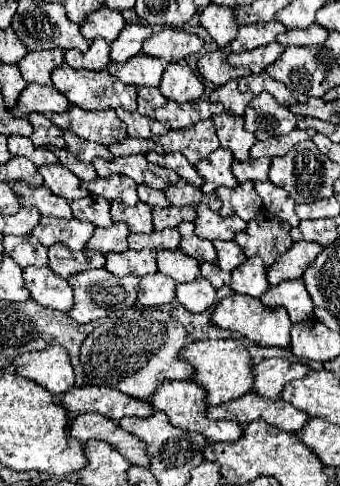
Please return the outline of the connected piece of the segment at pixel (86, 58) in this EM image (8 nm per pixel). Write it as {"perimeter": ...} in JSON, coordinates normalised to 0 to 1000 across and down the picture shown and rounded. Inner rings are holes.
{"perimeter":[[[285,76],[256,109],[238,109],[226,101],[203,101],[191,109],[191,126],[215,142],[262,142],[262,146],[303,146],[326,130],[321,121],[321,88],[297,76]]]}

